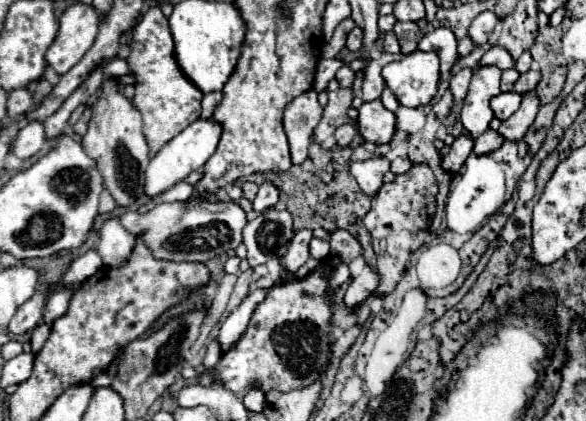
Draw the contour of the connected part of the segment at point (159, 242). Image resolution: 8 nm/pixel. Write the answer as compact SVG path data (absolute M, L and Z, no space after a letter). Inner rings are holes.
M189 198L183 202L163 202L159 206L155 206L153 210L149 210L147 214L139 214L135 210L127 210L121 216L121 226L131 232L135 238L141 238L145 242L145 246L149 246L149 252L157 258L157 260L169 260L169 262L209 262L211 258L221 254L221 244L215 249L191 250L188 246L178 244L179 238L185 232L197 230L199 226L207 226L207 224L215 224L215 222L223 222L227 224L227 228L231 230L229 242L226 244L230 249L235 250L241 242L241 230L247 224L245 212L239 204L235 204L233 200L229 202L209 202L209 200L201 200L201 198Z

